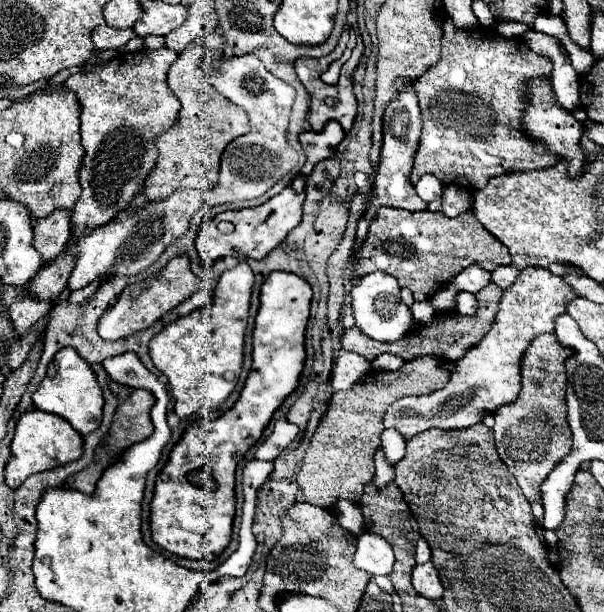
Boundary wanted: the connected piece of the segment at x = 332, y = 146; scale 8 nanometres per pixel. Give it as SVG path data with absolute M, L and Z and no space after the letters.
M330 122L326 124L326 128L322 132L302 132L300 134L300 142L304 146L304 152L308 154L308 162L302 168L302 174L308 176L314 168L314 164L318 164L320 160L326 160L330 156L334 156L338 142L342 142L344 138L344 130L340 130L340 124Z

